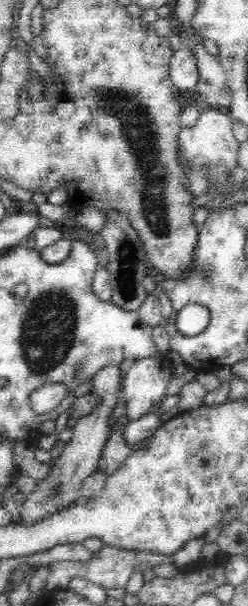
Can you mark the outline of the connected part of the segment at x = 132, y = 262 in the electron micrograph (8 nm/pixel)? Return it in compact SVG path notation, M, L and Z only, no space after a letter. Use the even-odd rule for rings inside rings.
M109 212L105 216L105 224L103 224L103 230L101 230L101 236L105 240L105 246L107 246L107 252L109 252L109 264L107 264L107 270L109 270L109 278L111 278L111 288L113 288L113 300L111 304L123 308L123 310L129 310L129 312L139 312L139 308L145 304L145 298L149 296L145 286L143 286L143 280L147 276L151 276L151 268L147 264L147 254L145 254L145 246L139 238L139 234L131 228L131 222L125 218L123 212Z

